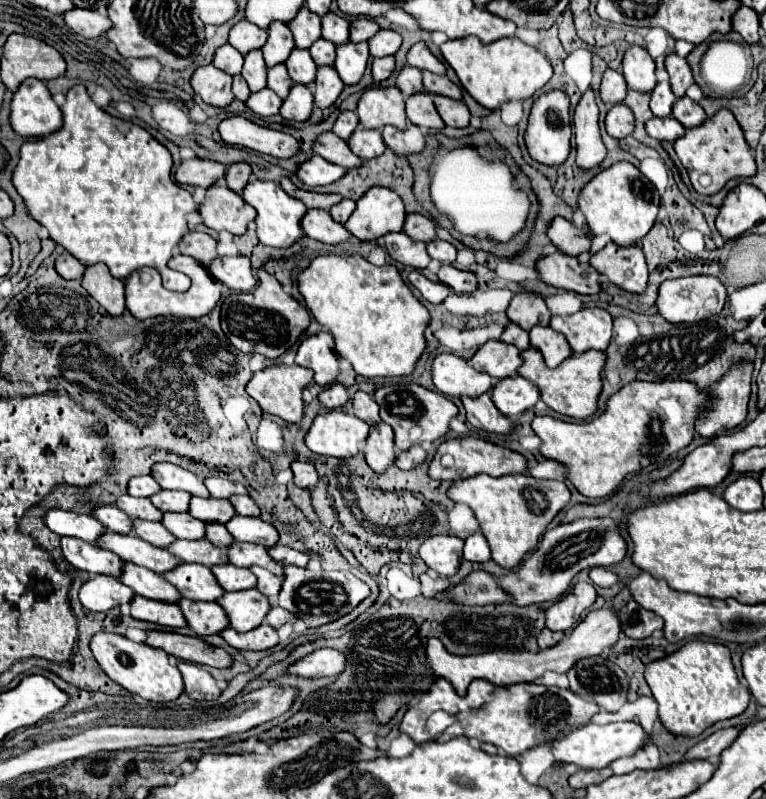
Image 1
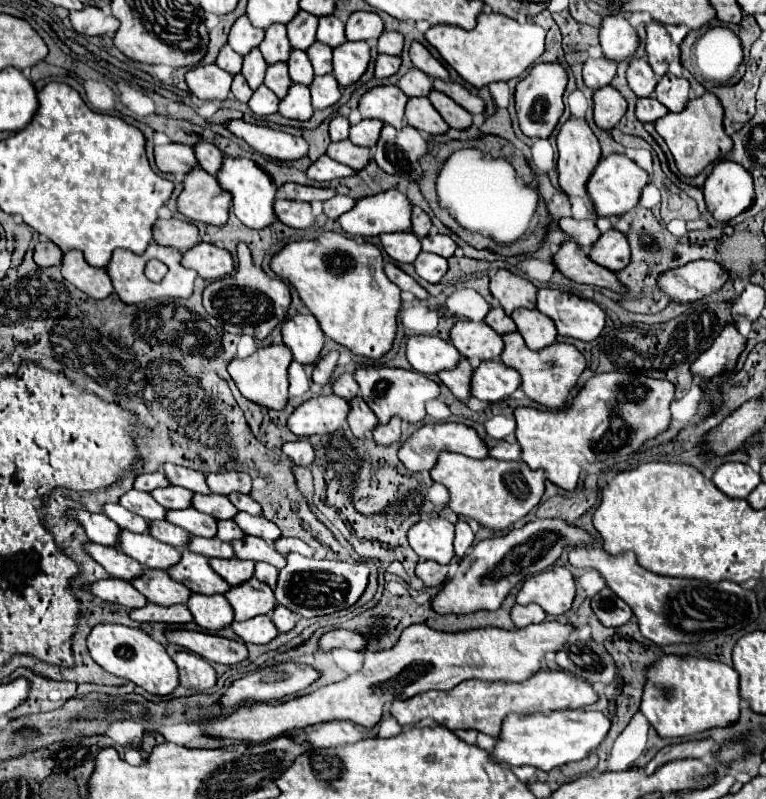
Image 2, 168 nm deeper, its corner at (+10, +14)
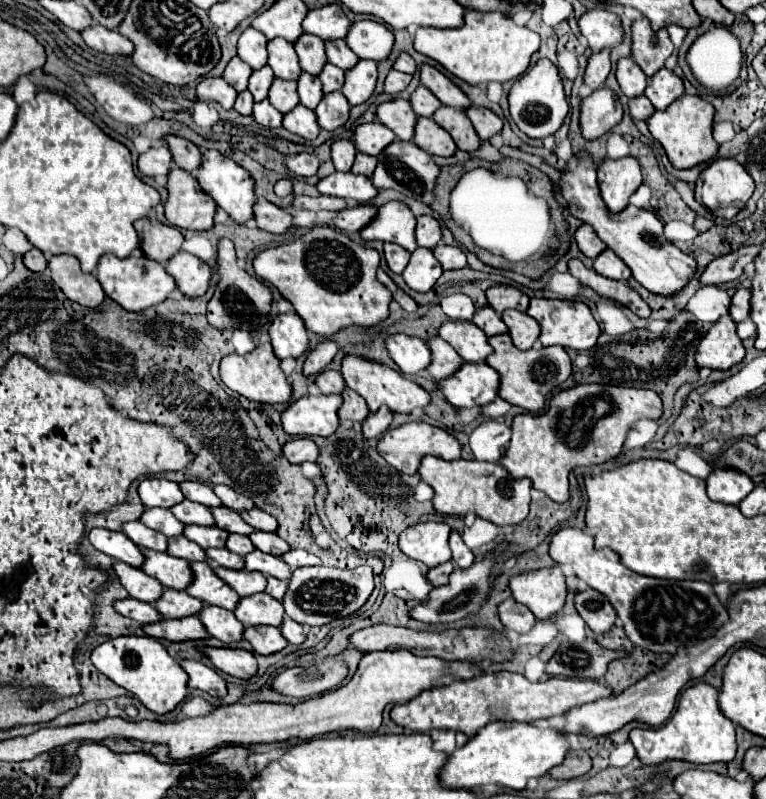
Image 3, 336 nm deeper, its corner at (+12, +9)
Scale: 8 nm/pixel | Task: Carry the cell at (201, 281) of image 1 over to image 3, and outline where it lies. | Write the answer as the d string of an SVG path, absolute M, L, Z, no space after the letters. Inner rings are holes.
M103 254L97 266L97 280L101 282L105 294L111 300L115 300L125 310L133 310L133 312L155 306L163 302L173 290L177 290L177 282L173 282L173 276L165 270L165 266L145 256L129 256L121 260L113 254ZM141 268L147 268L147 274L141 274Z

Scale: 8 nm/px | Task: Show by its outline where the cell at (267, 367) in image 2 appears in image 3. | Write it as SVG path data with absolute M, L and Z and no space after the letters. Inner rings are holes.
M261 344L257 346L253 352L249 354L229 354L221 360L221 380L227 388L231 388L233 392L245 396L247 400L253 402L261 402L261 404L285 404L291 398L291 386L281 370L281 360L273 354L273 346L271 344Z

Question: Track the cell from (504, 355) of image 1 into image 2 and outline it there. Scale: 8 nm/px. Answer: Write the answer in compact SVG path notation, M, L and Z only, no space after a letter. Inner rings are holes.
M457 321L451 327L451 343L453 347L467 359L477 357L481 361L499 359L503 351L501 335L495 333L487 323L479 321Z

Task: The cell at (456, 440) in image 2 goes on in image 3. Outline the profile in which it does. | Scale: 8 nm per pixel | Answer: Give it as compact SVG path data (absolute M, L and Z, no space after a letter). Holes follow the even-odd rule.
M409 422L409 424L403 424L399 428L391 428L379 440L377 450L401 474L417 474L417 466L419 466L421 458L427 456L427 454L433 454L433 456L443 458L443 460L457 460L457 458L461 458L461 444L457 442L457 438L447 434L445 430L435 428L431 424L425 424L425 422Z

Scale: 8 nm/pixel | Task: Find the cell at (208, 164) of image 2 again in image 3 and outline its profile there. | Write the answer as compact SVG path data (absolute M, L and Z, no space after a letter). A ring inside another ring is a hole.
M165 136L165 142L167 142L167 146L173 154L175 164L181 166L183 170L193 172L193 170L197 170L197 166L201 166L203 154L193 142L189 142L185 138L179 138L179 136Z

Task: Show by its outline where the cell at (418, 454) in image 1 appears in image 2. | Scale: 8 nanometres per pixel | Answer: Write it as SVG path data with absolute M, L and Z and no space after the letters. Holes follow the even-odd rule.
M393 417L387 425L377 425L373 429L373 439L381 445L389 445L393 441L397 441L401 437L401 419L399 417Z

